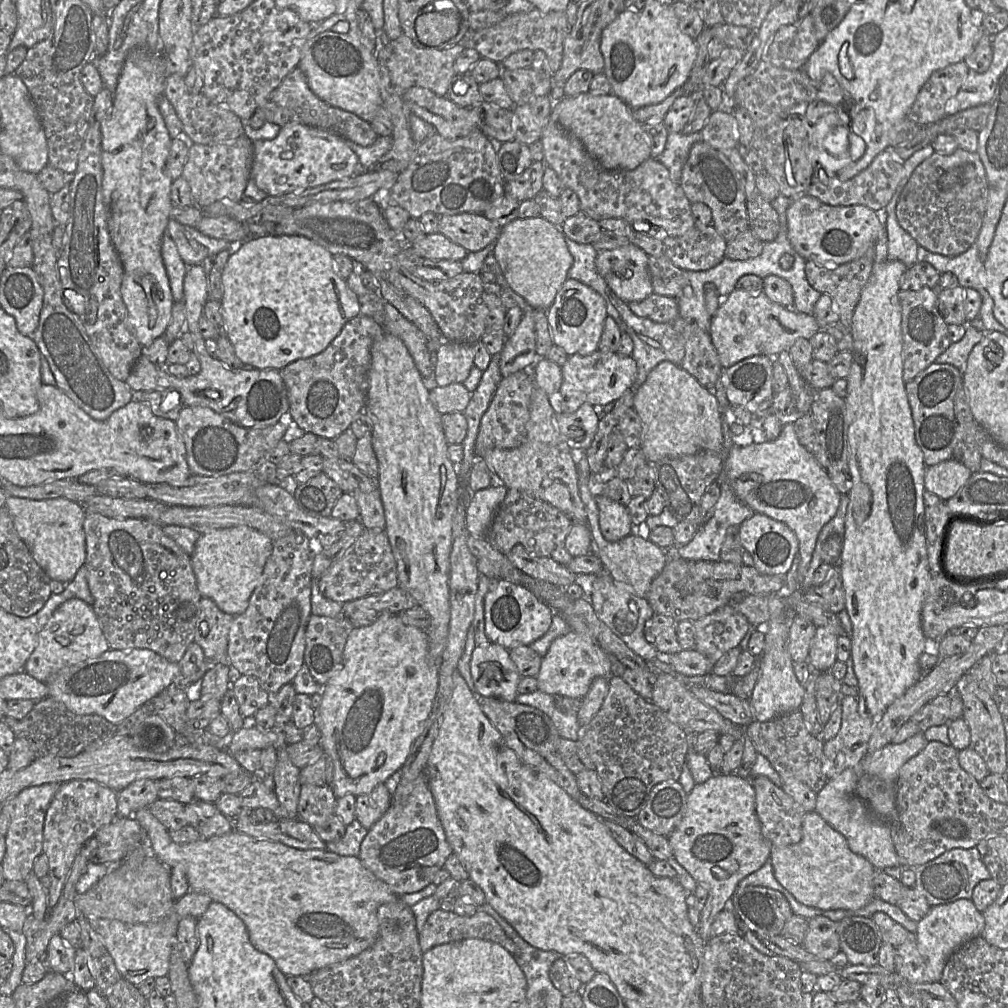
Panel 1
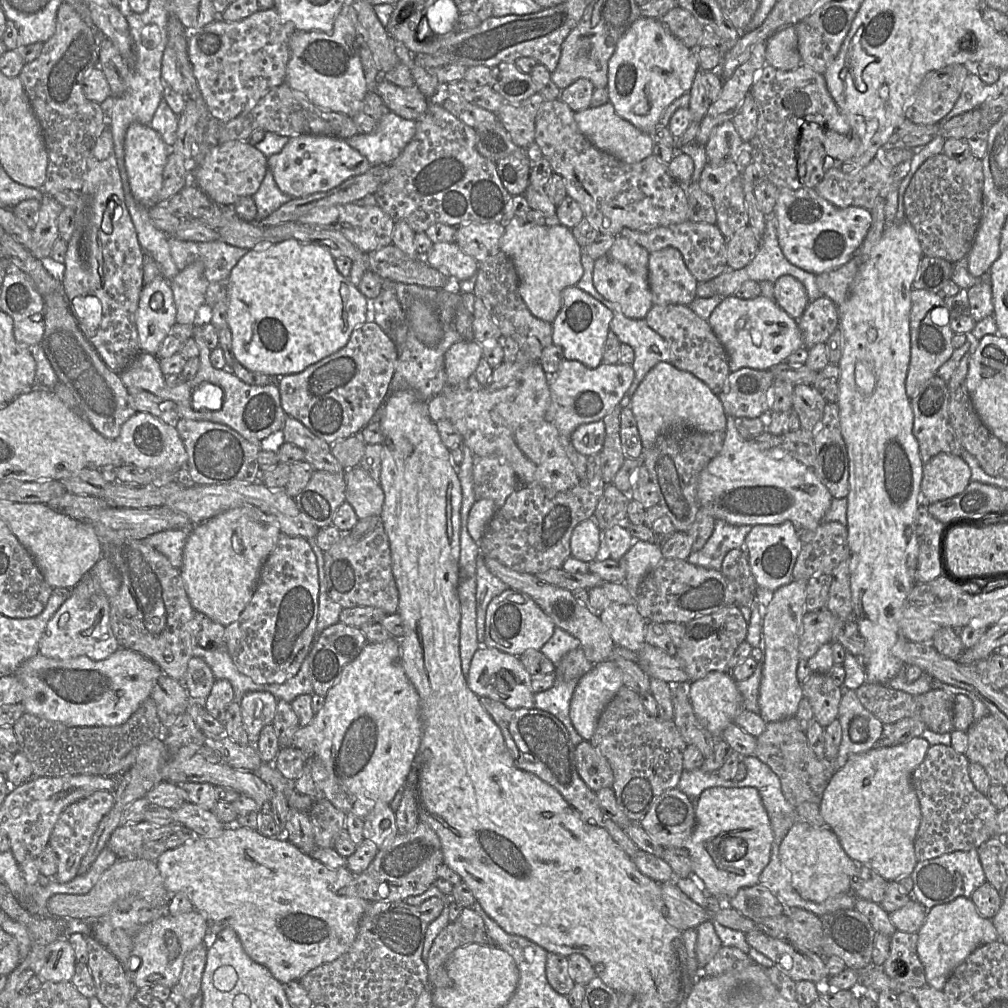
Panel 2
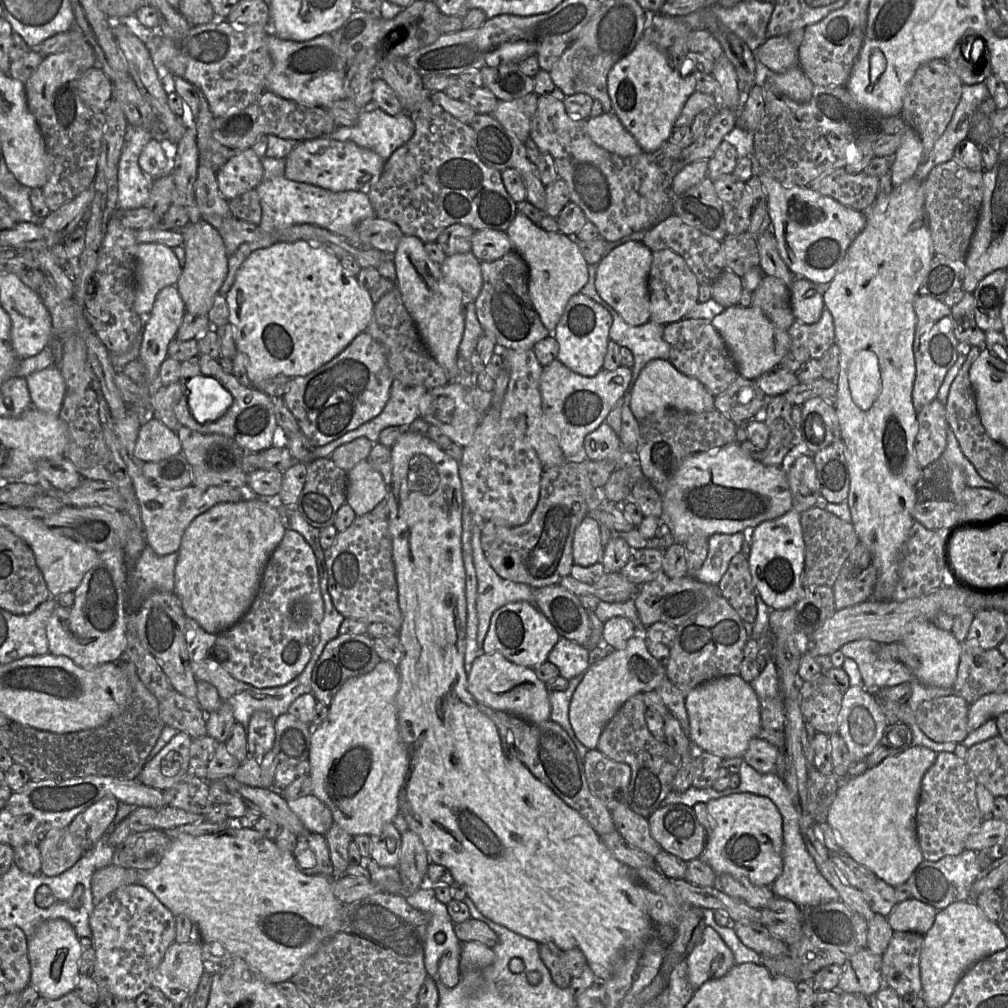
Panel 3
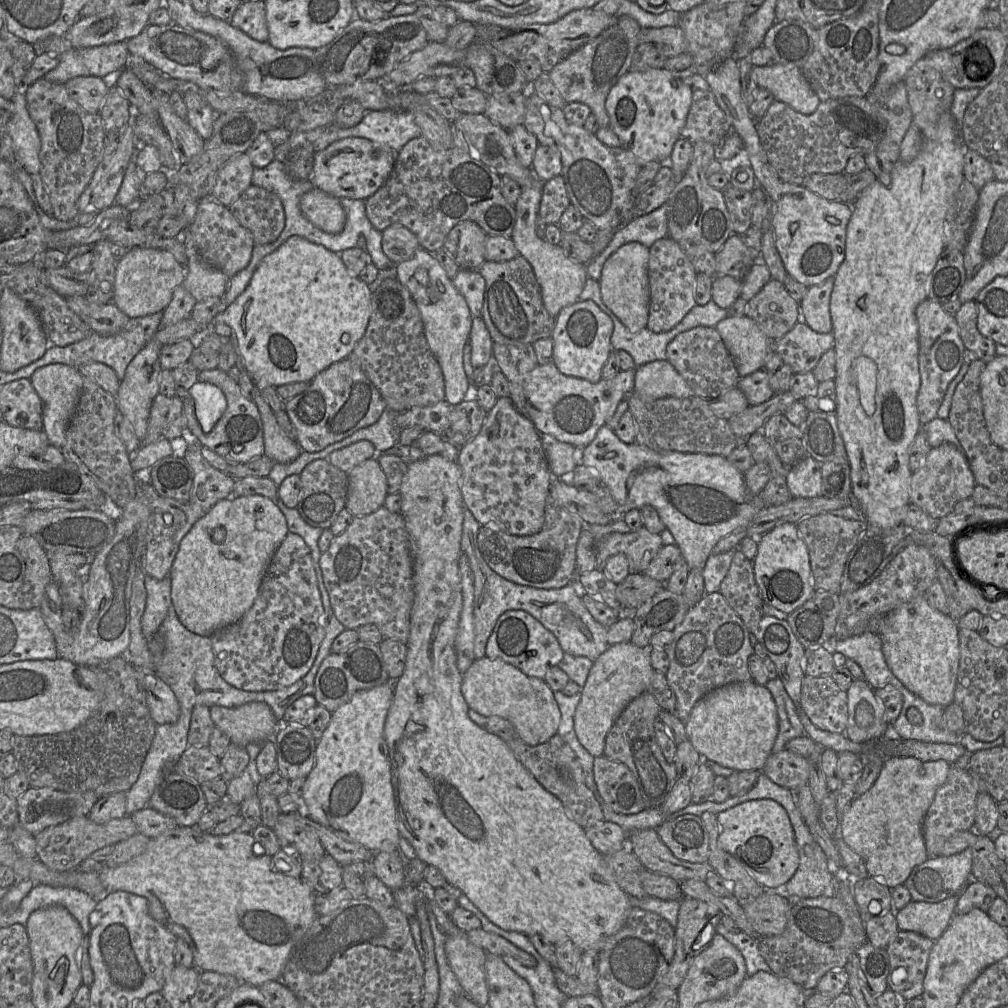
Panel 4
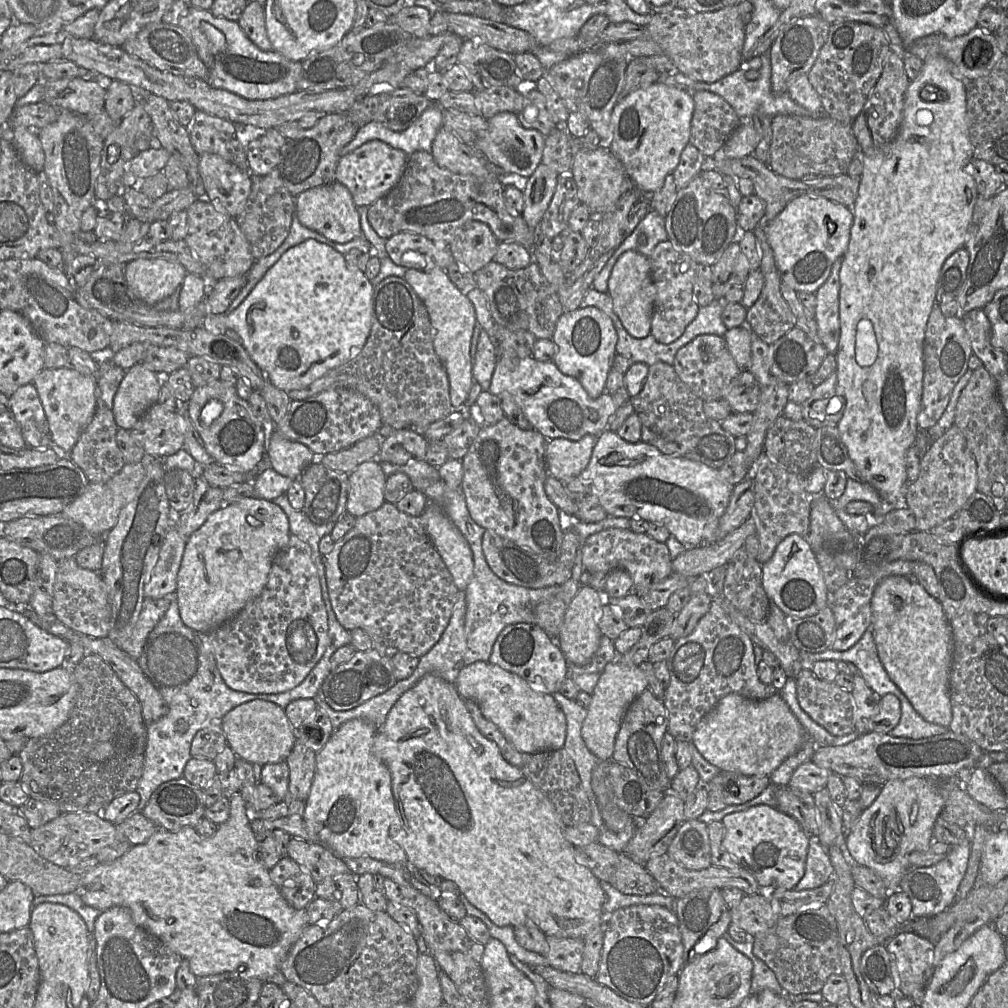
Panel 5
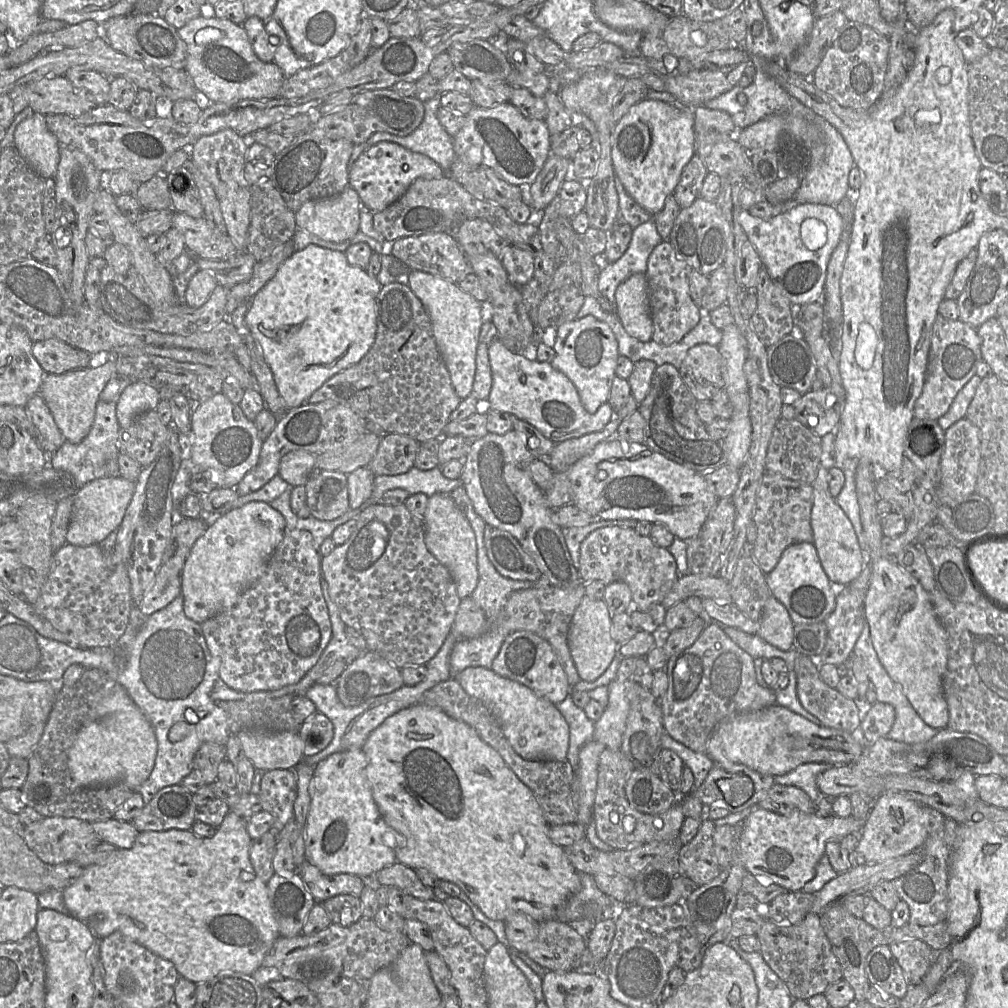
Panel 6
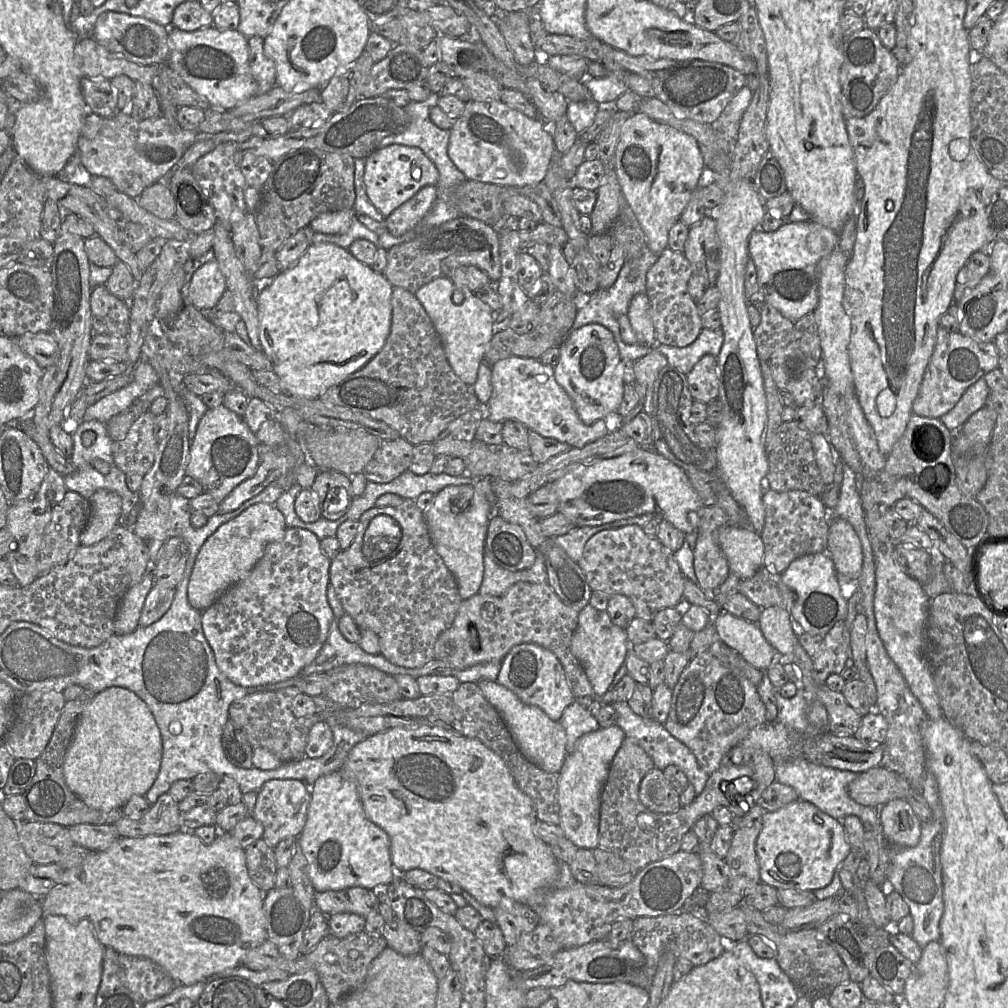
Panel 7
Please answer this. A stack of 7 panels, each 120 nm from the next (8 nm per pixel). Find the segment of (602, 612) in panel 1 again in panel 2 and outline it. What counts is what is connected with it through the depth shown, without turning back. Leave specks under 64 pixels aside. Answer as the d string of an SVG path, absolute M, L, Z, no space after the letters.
M612 603L599 612L616 646L638 652L645 643L647 620L639 613L635 603Z

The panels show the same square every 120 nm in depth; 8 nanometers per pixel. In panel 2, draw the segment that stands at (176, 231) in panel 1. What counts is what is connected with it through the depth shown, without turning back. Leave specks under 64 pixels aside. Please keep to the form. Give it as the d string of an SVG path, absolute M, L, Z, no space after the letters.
M168 235L172 258L179 271L195 261L204 265L209 282L224 283L234 266L250 250L230 245L221 239L209 242L186 241Z

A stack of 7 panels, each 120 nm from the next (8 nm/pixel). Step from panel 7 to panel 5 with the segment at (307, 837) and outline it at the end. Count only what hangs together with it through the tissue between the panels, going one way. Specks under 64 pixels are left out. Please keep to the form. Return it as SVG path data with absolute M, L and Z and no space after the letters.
M355 718L343 723L316 754L316 770L303 819L311 842L322 844L344 858L369 856L388 863L407 864L407 854L396 841L402 819L392 792L390 770L374 749L377 728Z

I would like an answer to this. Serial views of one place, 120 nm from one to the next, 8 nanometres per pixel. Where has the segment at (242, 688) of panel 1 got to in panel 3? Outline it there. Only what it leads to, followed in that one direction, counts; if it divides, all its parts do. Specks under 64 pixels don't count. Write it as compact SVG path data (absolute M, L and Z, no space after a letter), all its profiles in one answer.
M256 711L250 718L247 729L250 756L260 760L274 747L276 720L266 711Z

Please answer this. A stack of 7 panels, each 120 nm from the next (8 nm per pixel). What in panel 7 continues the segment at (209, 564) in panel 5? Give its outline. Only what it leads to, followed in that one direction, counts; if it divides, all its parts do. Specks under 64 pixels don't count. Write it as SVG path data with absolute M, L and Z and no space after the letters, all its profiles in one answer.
M268 503L253 504L222 524L199 550L187 589L189 604L200 612L209 608L228 588L251 572L266 547L283 539L287 528L282 512L275 504Z

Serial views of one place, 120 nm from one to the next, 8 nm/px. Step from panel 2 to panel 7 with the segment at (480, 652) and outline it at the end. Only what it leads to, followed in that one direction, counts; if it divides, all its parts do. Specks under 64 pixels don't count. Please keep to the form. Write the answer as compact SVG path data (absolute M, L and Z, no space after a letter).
M481 680L477 685L484 697L501 715L523 756L548 773L559 773L567 756L566 732L561 723L551 720L539 707L524 704L514 692L497 681Z

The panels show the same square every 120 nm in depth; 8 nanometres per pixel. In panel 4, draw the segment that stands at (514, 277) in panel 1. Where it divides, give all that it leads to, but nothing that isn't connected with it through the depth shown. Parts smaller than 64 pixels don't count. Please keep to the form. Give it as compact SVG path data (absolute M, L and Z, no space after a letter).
M535 177L531 187L522 187L522 194L515 206L516 223L511 239L520 255L528 260L534 270L546 310L551 316L556 317L564 307L579 301L588 274L587 265L572 260L560 245L550 244L537 236L536 220L539 216L544 183Z

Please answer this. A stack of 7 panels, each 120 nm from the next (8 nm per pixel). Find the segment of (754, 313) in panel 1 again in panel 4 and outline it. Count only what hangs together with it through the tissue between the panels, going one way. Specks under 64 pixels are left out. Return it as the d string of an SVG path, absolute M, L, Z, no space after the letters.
M746 315L741 317L727 316L719 321L715 328L730 353L740 377L764 369L766 357L772 349L772 341L753 319Z

